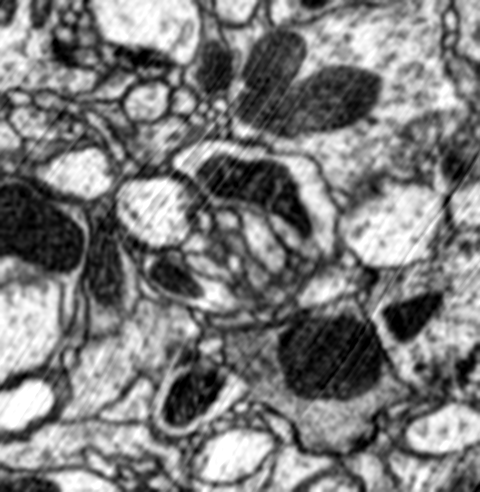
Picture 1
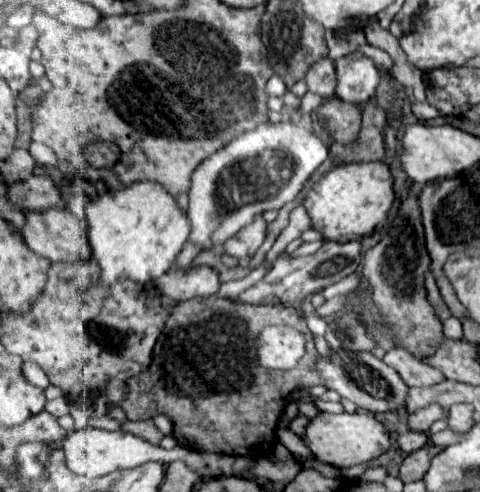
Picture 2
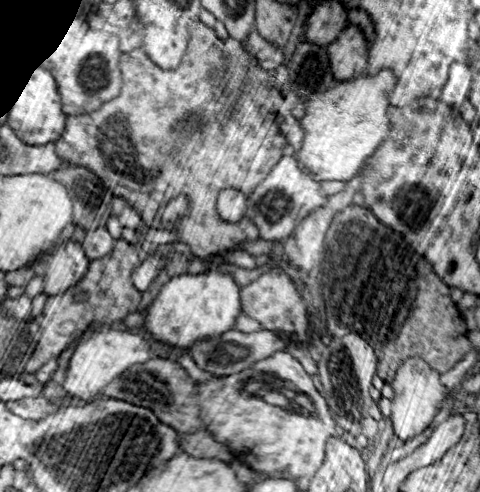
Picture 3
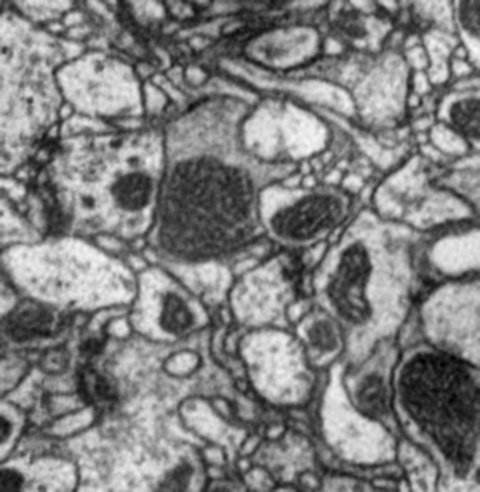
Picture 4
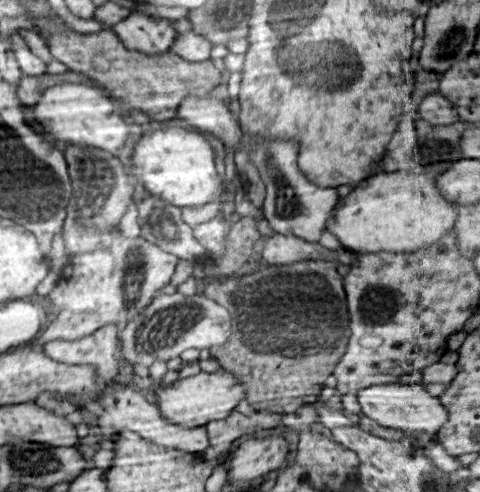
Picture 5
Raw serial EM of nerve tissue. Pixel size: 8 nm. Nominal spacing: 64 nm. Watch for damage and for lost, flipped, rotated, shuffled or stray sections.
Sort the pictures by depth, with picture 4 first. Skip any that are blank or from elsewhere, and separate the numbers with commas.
4, 3, 5, 1, 2

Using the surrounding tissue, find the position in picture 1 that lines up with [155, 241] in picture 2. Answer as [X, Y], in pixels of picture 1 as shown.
[367, 227]

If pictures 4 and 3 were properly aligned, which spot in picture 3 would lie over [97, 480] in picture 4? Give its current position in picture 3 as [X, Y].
[153, 87]

